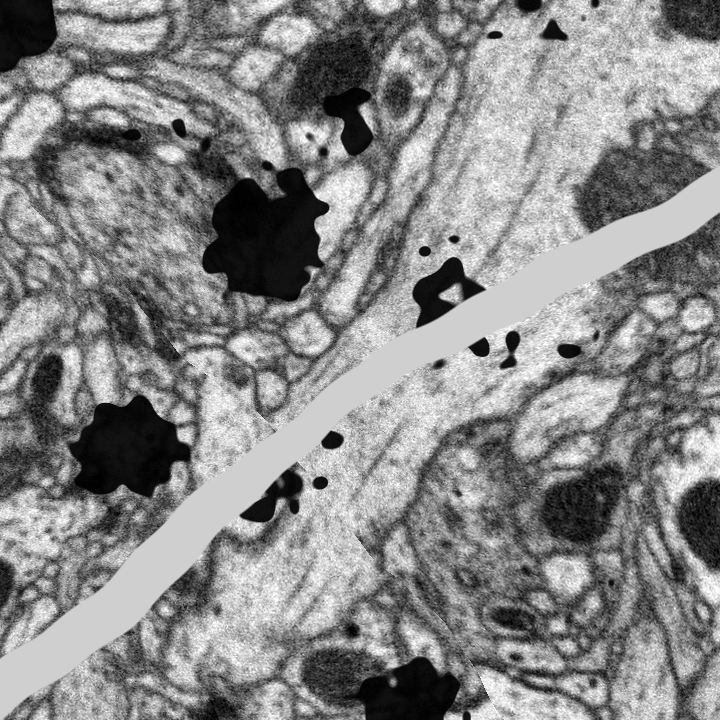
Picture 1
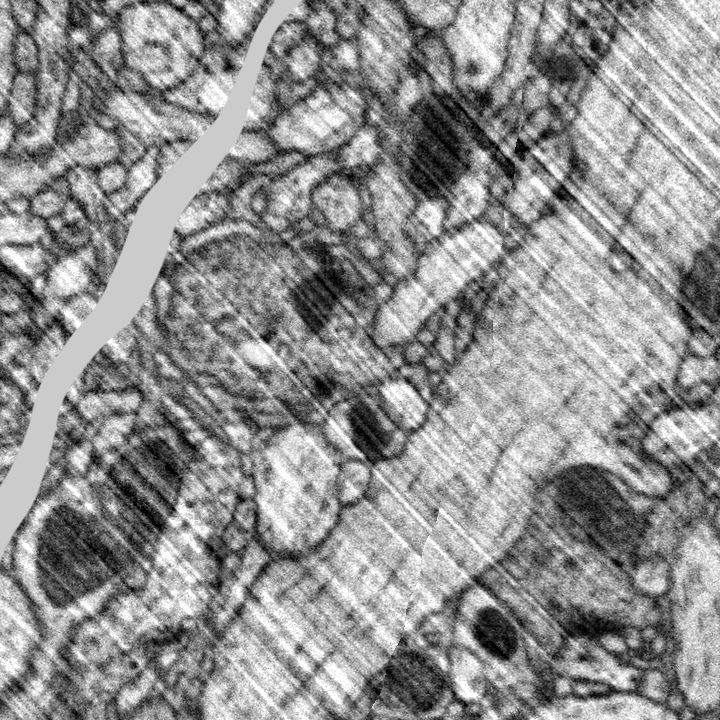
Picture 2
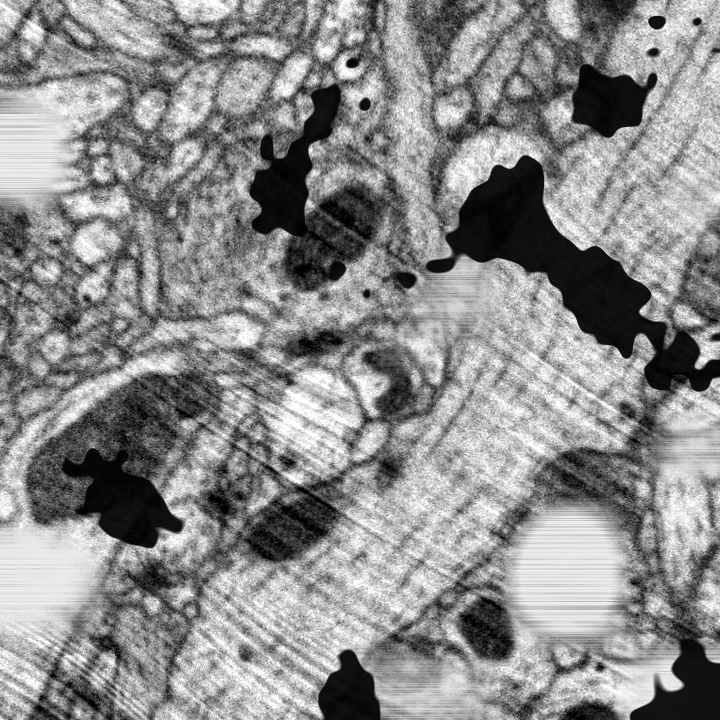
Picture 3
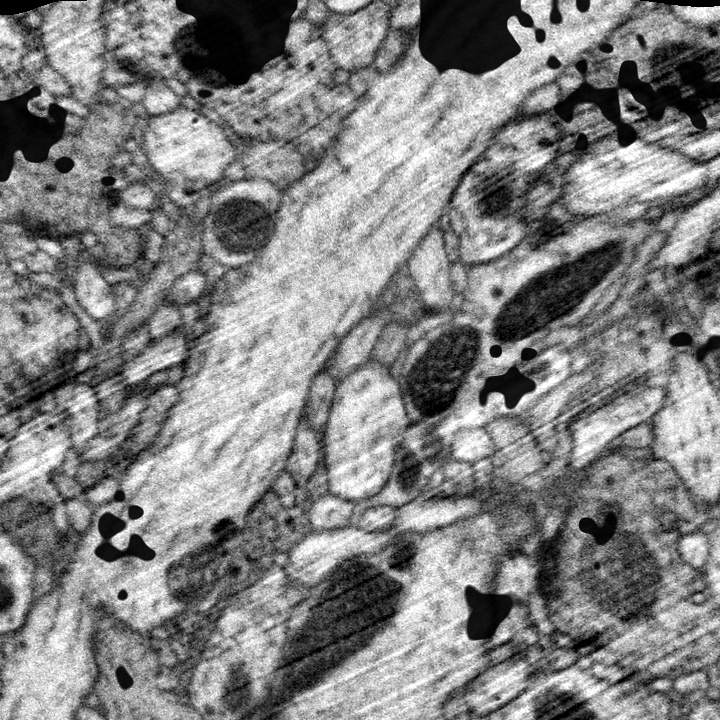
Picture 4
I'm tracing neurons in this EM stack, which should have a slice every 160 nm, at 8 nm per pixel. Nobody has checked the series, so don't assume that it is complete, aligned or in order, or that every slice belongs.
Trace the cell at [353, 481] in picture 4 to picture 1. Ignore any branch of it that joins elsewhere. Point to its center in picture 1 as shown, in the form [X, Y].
[238, 438]

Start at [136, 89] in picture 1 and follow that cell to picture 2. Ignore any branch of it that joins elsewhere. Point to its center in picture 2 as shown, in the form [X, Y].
[201, 213]

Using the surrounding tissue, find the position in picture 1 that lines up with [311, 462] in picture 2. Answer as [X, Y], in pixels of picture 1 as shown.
[236, 370]

